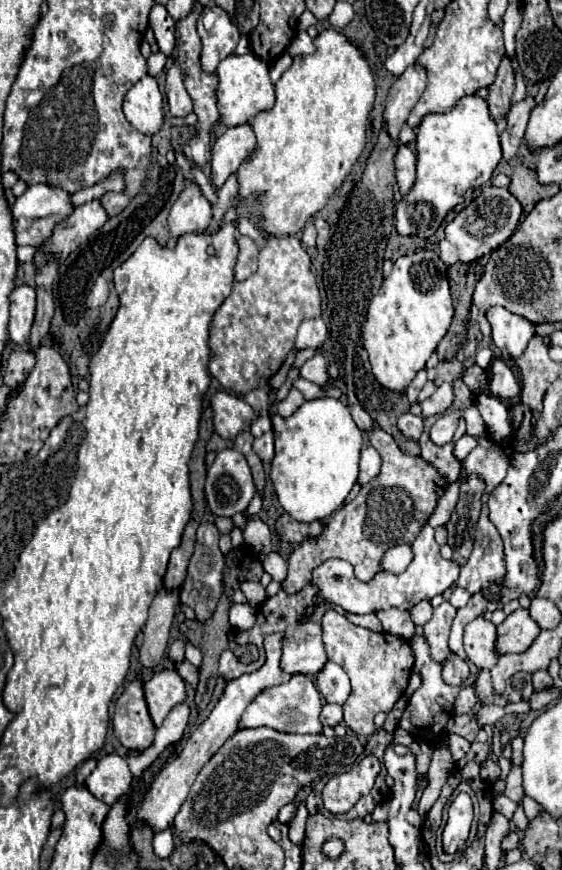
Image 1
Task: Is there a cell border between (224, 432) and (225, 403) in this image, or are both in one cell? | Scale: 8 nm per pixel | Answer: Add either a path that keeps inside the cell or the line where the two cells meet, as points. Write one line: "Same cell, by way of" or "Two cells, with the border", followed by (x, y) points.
Same cell, by way of (218, 410)

